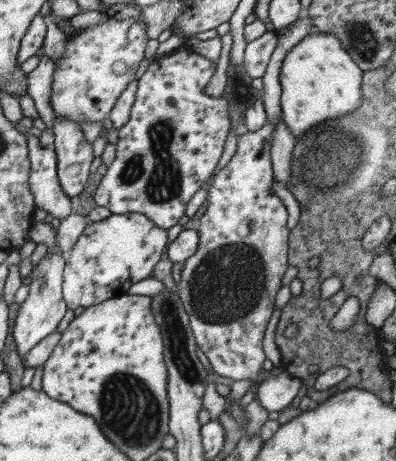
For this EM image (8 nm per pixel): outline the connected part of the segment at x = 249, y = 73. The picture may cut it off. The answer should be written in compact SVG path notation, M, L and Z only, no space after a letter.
M266 32L246 45L242 66L246 77L262 77L278 44L275 32Z

